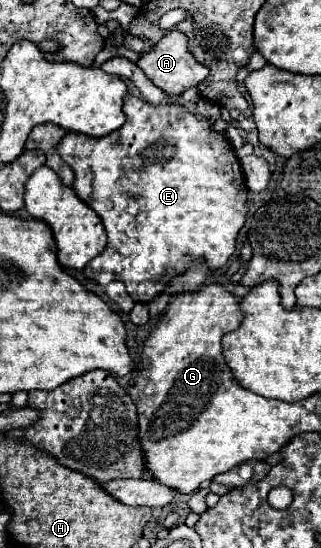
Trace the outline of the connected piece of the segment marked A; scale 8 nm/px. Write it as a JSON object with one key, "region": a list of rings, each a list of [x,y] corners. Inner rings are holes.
{"region":[[[175,29],[169,31],[159,43],[155,43],[147,53],[141,53],[137,67],[141,67],[143,73],[153,81],[153,85],[157,85],[169,97],[177,97],[183,91],[199,85],[209,73],[209,69],[205,65],[199,65],[195,61],[195,57],[191,57],[191,53],[187,53],[187,37],[183,37],[183,33],[175,31]]]}

